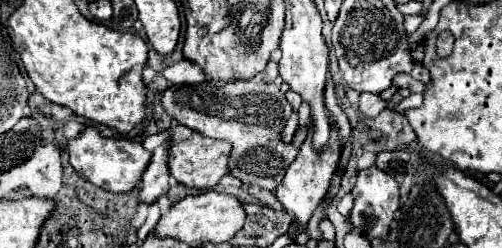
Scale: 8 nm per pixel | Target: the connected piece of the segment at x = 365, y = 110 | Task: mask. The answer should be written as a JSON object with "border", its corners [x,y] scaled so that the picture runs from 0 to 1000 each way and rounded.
{"border":[[[741,371],[717,379],[717,452],[721,452],[721,460],[745,476],[745,468],[753,468],[765,435],[769,435],[769,403],[761,403],[757,379],[741,379]]]}

